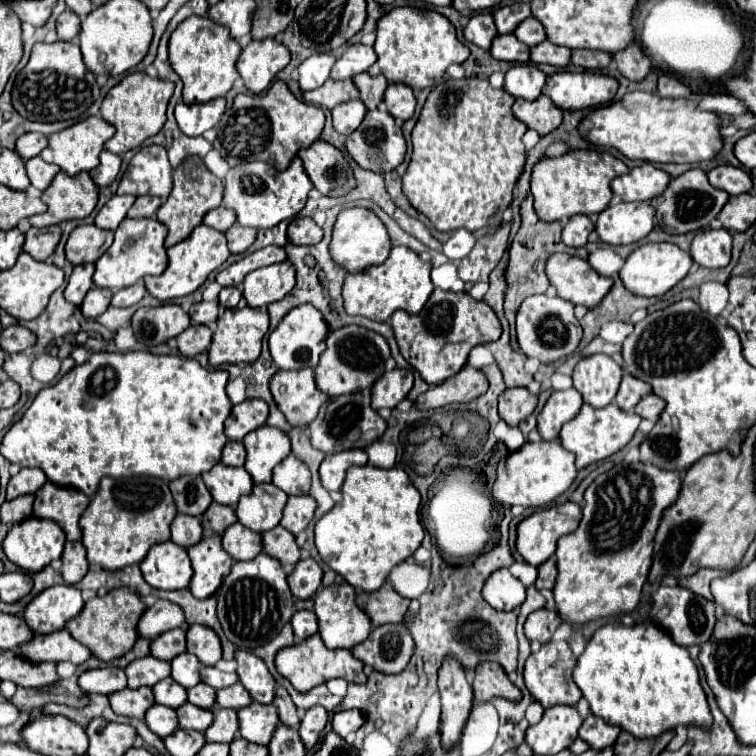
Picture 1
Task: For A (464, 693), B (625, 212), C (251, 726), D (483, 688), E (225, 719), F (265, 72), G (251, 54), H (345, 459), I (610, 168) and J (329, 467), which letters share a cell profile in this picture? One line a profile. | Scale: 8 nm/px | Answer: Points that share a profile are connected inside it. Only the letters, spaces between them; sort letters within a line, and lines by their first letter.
A
B
C
D
E
F G
H J
I

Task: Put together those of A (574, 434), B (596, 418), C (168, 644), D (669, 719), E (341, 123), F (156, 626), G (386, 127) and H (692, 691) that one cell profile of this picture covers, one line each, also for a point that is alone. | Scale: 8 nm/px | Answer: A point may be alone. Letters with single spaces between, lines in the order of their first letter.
A B
C
D H
E
F
G

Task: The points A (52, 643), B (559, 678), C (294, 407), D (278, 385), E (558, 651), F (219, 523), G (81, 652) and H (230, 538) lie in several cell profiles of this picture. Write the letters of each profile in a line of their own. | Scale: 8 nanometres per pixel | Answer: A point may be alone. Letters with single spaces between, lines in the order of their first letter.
A G
B E
C D
F
H

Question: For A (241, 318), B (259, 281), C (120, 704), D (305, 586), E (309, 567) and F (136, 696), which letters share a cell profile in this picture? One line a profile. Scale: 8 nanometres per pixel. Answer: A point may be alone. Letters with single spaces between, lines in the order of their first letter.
A
B
C F
D E

